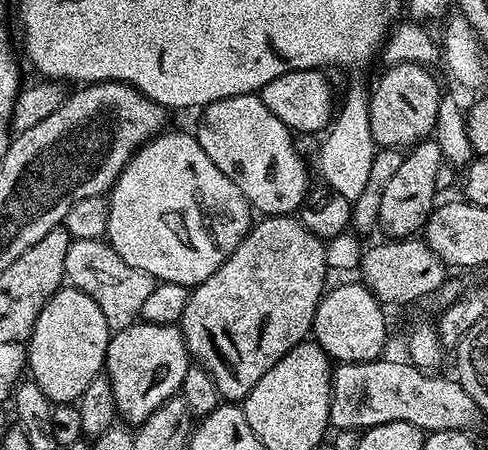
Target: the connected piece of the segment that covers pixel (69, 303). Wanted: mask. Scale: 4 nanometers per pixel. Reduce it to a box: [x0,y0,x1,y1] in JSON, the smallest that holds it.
[28,287,112,405]

